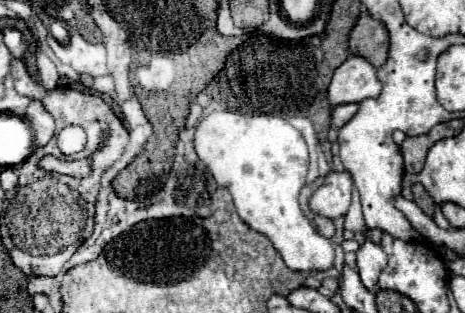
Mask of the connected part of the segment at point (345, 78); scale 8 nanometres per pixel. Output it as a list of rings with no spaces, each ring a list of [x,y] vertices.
[[[348,56],[342,66],[336,68],[328,86],[328,100],[332,106],[362,102],[366,98],[378,98],[382,84],[376,76],[376,68],[362,56]]]

